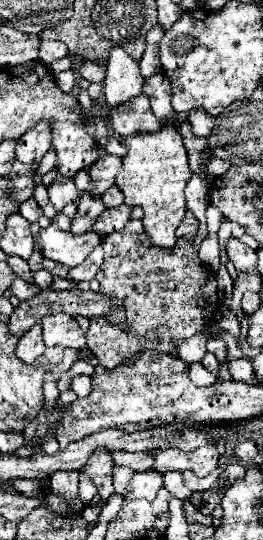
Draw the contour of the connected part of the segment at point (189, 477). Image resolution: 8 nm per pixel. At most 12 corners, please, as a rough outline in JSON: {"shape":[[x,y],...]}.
{"shape":[[220,468],[198,478],[184,472],[184,486],[190,492],[204,492],[218,478]]}

